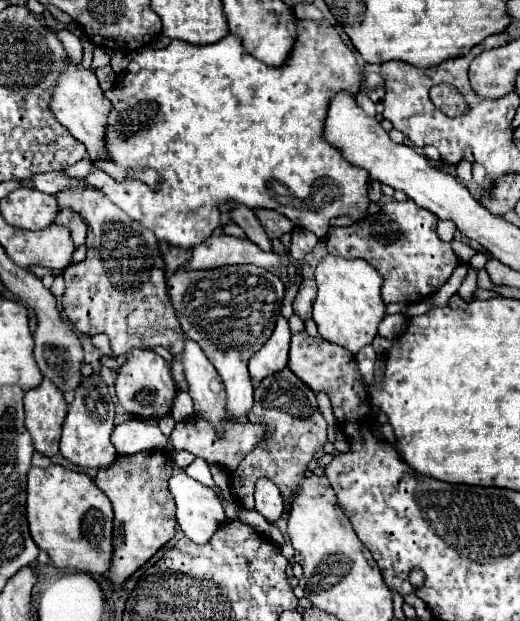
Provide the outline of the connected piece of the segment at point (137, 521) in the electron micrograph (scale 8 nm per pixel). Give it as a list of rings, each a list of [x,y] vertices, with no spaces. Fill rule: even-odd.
[[[145,450],[141,454],[117,456],[109,466],[99,468],[95,484],[107,494],[113,504],[113,562],[107,578],[113,584],[125,582],[137,568],[141,568],[161,546],[165,546],[177,528],[173,496],[169,494],[169,478],[173,474],[171,454],[165,450]]]

